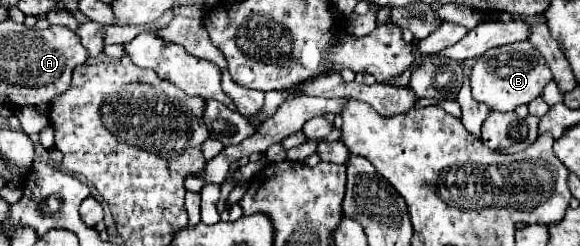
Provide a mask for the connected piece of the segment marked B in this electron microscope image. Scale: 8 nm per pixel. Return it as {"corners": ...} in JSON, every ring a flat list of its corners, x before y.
{"corners":[[516,41,486,51,476,61,470,75,472,97,480,103,486,103,494,111,514,111,518,105,528,105,550,81,552,71,546,65,546,59,542,53,538,53,538,49,534,49,534,45,530,45,530,41]]}

